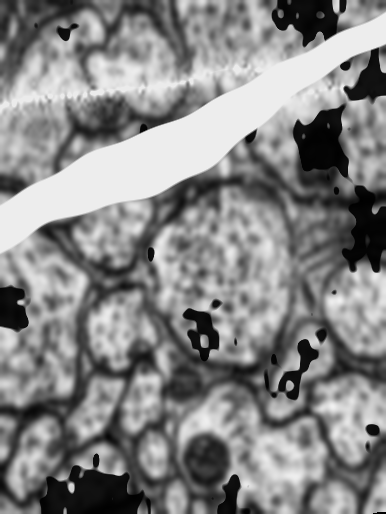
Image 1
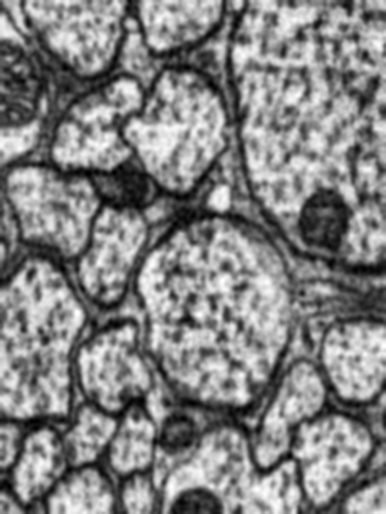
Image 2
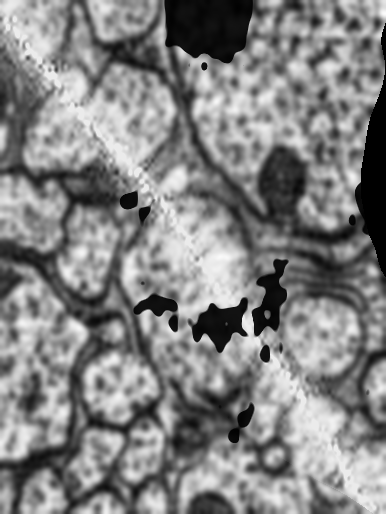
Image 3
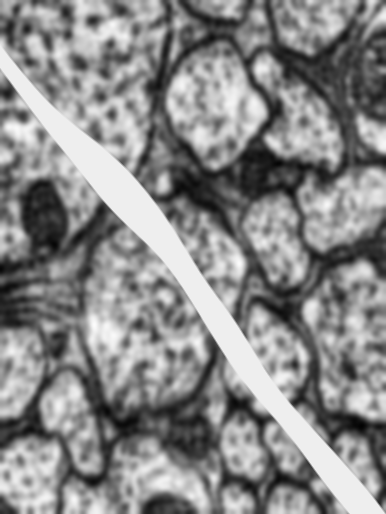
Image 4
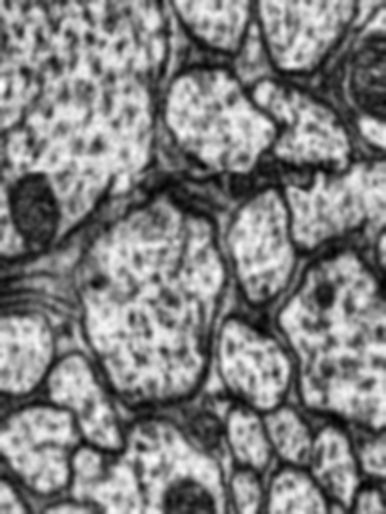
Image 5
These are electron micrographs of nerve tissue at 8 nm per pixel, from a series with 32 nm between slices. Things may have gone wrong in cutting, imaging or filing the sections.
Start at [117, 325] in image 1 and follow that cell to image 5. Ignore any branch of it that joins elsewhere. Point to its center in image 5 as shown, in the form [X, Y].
[253, 367]

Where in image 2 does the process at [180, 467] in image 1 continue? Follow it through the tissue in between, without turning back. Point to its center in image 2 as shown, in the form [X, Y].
[218, 502]

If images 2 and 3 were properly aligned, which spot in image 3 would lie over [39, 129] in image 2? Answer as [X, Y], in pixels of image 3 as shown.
[7, 134]

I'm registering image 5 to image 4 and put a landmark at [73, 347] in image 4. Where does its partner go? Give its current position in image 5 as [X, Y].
[77, 337]

